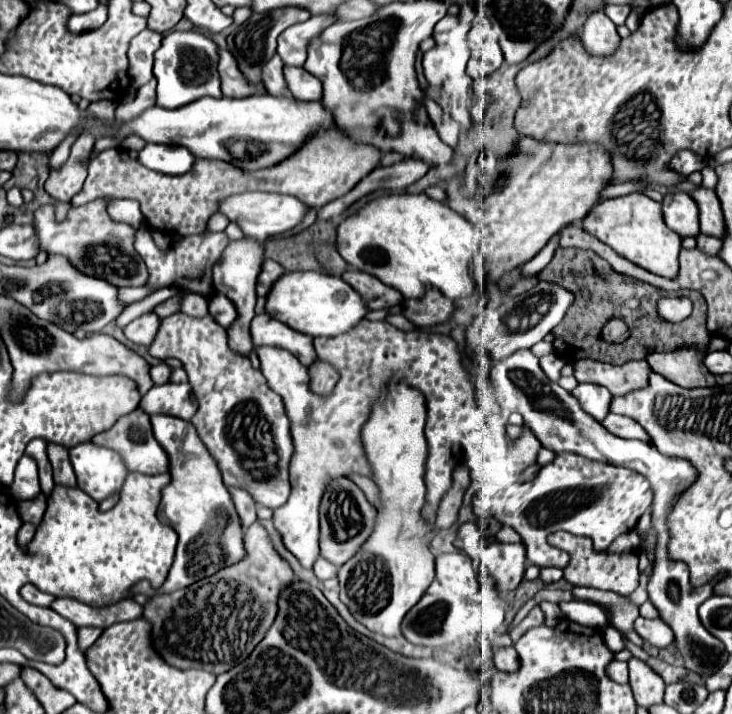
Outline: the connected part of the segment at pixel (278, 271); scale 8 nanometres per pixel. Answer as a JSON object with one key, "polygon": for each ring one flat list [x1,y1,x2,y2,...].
{"polygon":[[264,260,262,272,260,272,258,284,256,284,256,294,258,294,258,296,268,296,268,292,270,292,272,286,274,286,274,282,276,282,282,274,286,274,286,270,284,270,280,264,276,264,274,260]]}

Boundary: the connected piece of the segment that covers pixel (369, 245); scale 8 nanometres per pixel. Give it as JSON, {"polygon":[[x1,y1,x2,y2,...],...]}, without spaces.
{"polygon":[[390,194,390,196,382,196,382,198,378,198,378,200,372,200,372,202,368,202,358,214,354,214,354,216,350,216,350,218,346,218,340,226,338,226,338,252,340,252,340,256,350,264,350,266,354,266,354,268,358,268,358,270,362,270,362,272,368,272,368,274,372,274,372,276,376,276,380,282,384,282,384,284,388,284,388,286,392,286,392,288,396,288,406,300,410,300,410,298,414,298,414,300,418,300,420,296,424,296,424,292,426,292,426,288,428,286,432,286,432,288,436,288,436,290,440,290,444,296,448,296,450,300,458,300,458,298,468,298,468,296,474,296,478,290,480,290,480,284,478,284,478,280,472,276,472,258,474,258,474,226,464,218,464,216,460,216,460,214,456,214,452,208,448,208,446,204,440,204,440,202,436,202,436,200,432,200,432,198,428,198,426,194]]}

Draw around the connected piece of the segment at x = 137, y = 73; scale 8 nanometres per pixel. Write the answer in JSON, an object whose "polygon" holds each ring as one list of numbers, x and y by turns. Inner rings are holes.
{"polygon":[[148,28,132,38,130,50,128,50,128,60,130,60,128,76,130,76,130,82,134,88,140,88,154,78,154,74,152,74,154,52,160,48,160,40,162,40,162,36]]}

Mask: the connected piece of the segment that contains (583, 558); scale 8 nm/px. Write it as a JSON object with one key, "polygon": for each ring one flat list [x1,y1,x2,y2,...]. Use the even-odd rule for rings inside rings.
{"polygon":[[554,532,548,536,548,544,566,550,570,554,570,564,564,568,564,578,574,586,594,586,602,590,614,590,628,596,639,585,640,572,636,554,606,554,594,552,592,540,584,536,574,536,568,532]]}

